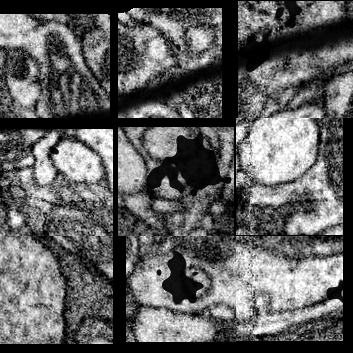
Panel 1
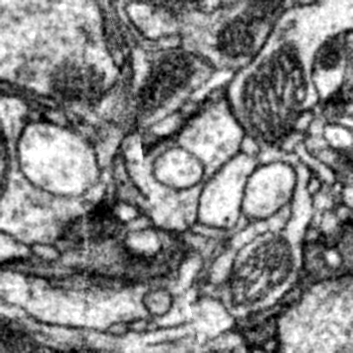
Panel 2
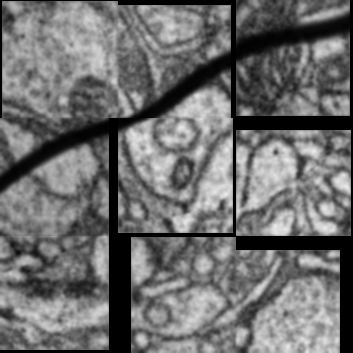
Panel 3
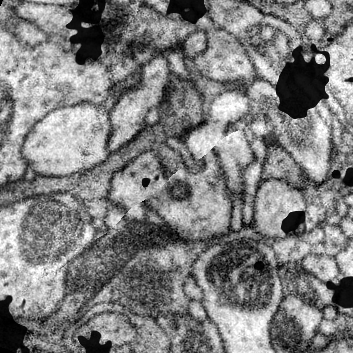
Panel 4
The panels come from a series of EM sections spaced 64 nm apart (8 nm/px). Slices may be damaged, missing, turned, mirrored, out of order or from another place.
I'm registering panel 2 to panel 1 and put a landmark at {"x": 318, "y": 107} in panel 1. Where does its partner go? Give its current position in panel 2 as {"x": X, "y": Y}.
{"x": 27, "y": 120}

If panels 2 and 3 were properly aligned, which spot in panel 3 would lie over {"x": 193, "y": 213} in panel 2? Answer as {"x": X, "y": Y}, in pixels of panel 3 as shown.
{"x": 193, "y": 182}

